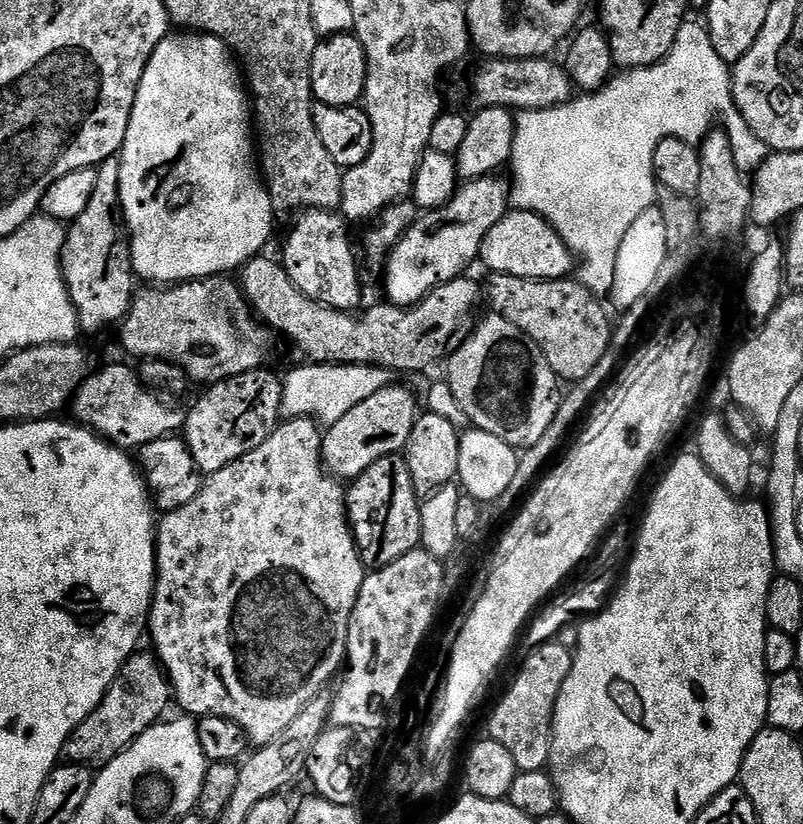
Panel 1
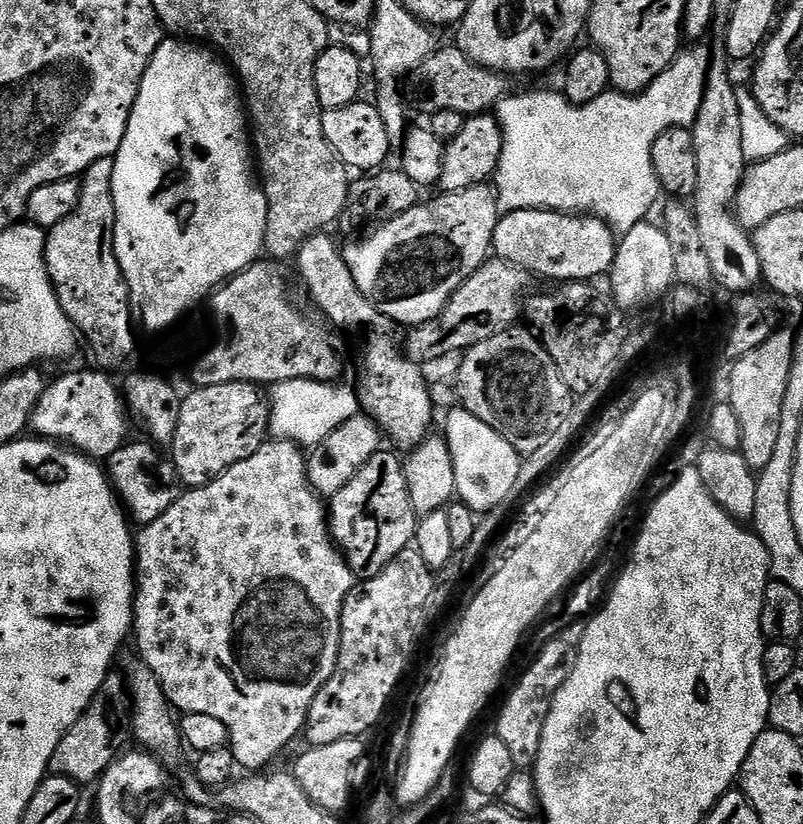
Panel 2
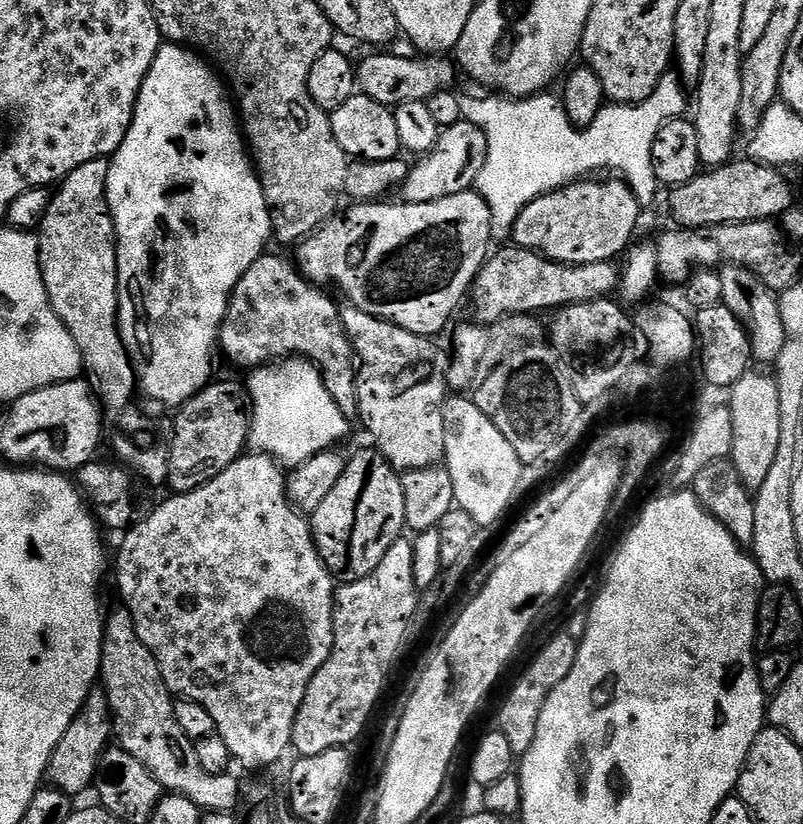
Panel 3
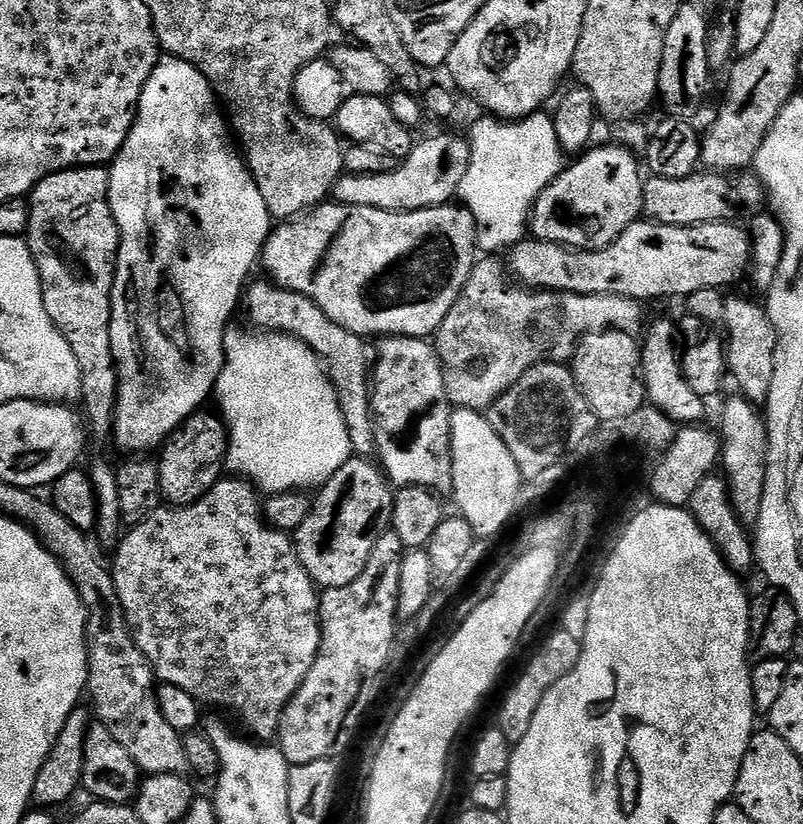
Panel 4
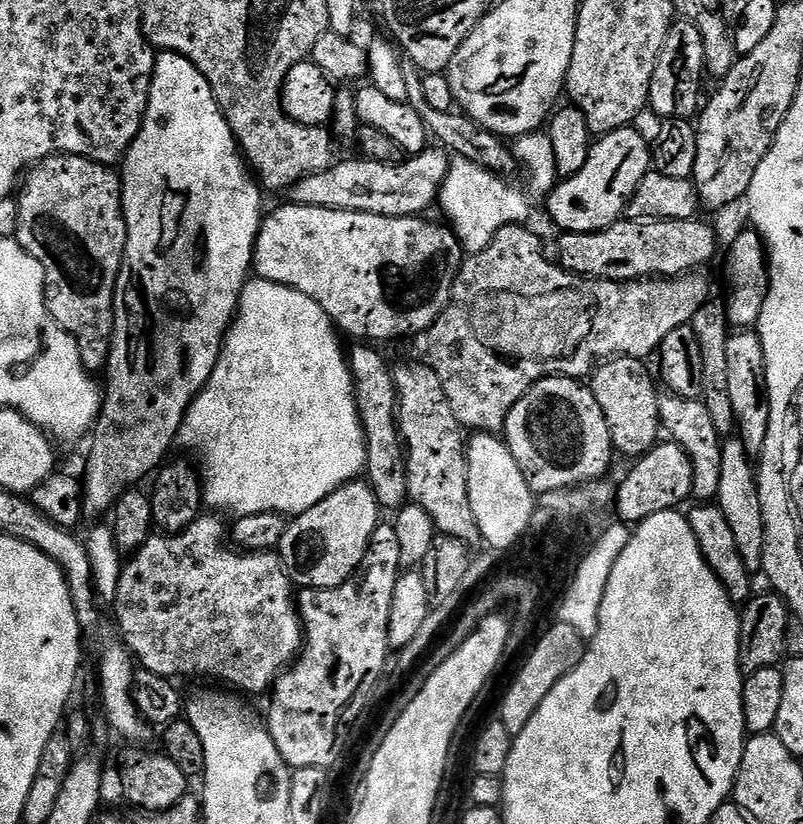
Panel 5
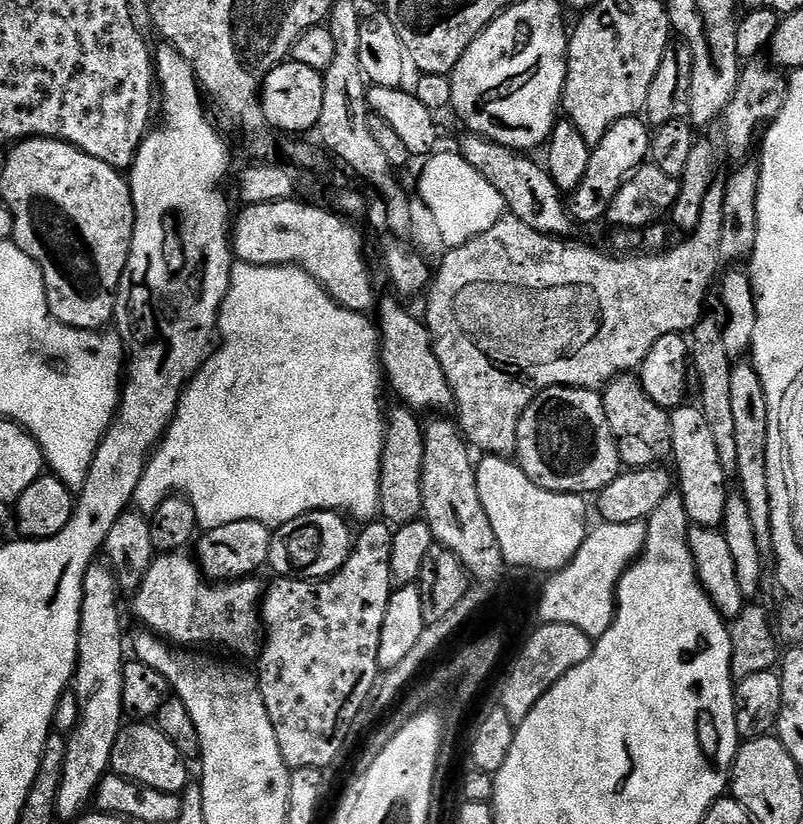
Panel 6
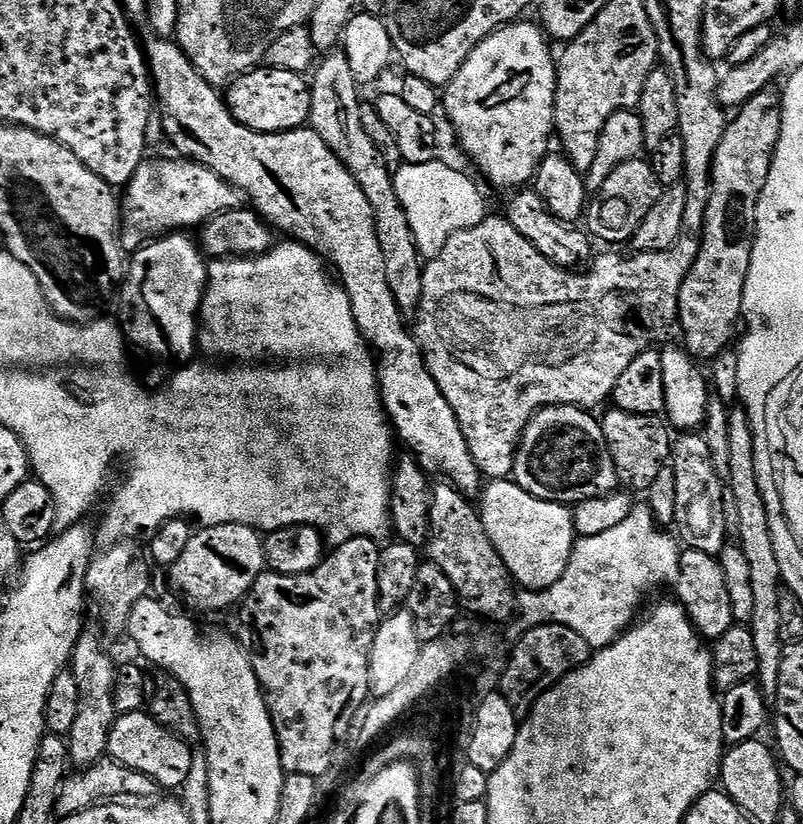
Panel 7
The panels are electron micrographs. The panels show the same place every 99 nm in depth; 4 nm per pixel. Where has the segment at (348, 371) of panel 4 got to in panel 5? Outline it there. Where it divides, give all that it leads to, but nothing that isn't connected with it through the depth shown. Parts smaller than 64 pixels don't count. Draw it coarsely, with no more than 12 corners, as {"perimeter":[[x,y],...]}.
{"perimeter":[[350,352],[366,482],[381,509],[409,499],[393,369]]}

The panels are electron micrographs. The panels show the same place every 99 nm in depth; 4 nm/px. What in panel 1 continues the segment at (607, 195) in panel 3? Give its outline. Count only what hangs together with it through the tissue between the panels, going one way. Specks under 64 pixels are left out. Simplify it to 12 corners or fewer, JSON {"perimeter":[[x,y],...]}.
{"perimeter":[[510,210],[479,259],[498,276],[563,280],[574,254],[544,217]]}

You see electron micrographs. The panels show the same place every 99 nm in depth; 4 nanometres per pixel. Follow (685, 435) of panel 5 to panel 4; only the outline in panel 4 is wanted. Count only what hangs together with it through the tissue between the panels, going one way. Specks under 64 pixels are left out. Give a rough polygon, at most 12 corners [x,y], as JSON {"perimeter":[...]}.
{"perimeter":[[647,325],[640,349],[649,405],[696,426],[705,397],[684,377],[678,328]]}

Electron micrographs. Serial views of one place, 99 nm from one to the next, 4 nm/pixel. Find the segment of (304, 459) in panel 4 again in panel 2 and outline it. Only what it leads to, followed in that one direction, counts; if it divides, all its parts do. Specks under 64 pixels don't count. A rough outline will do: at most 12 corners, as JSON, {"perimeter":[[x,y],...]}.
{"perimeter":[[287,380],[270,392],[270,432],[323,442],[361,411],[344,382]]}

